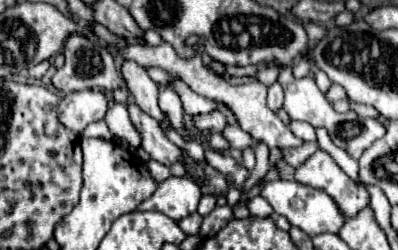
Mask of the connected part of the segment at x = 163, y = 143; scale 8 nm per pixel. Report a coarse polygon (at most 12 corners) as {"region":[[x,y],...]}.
{"region":[[128,106],[142,150],[166,166],[182,162],[182,150],[166,138],[158,120]]}

